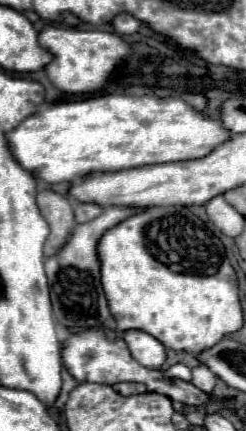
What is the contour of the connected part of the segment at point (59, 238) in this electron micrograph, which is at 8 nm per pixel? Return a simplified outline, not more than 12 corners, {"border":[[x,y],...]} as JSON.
{"border":[[50,189],[36,205],[50,227],[44,253],[64,247],[76,225],[72,205]]}

